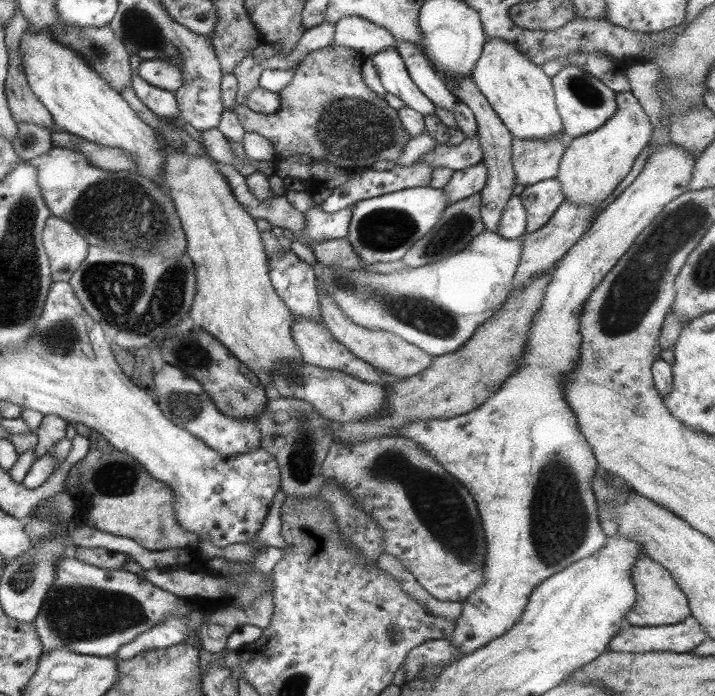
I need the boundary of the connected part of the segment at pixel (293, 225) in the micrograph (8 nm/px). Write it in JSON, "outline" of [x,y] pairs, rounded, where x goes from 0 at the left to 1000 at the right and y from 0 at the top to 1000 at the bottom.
{"outline":[[[299,233],[303,244],[315,254],[326,284],[343,305],[357,316],[368,313],[380,326],[401,328],[407,333],[420,333],[425,328],[427,312],[424,306],[411,302],[397,284],[396,276],[386,273],[385,282],[373,289],[359,289],[345,270],[343,254],[329,244],[329,239]]]}

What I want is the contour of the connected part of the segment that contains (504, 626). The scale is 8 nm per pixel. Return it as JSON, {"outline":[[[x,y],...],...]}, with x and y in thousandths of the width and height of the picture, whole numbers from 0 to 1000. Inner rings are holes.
{"outline":[[[936,205],[930,211],[924,211],[923,214],[919,214],[912,223],[908,223],[903,234],[899,237],[899,241],[897,243],[895,249],[887,256],[884,263],[876,269],[867,279],[852,293],[849,297],[846,297],[845,302],[839,305],[835,312],[831,313],[831,318],[828,319],[827,325],[822,326],[822,329],[813,338],[813,342],[801,352],[796,355],[796,359],[790,361],[790,365],[780,374],[779,381],[776,381],[776,386],[773,389],[773,394],[771,394],[769,404],[765,407],[761,427],[758,428],[758,438],[755,440],[755,444],[751,447],[751,451],[747,451],[747,463],[741,464],[741,473],[738,477],[737,487],[734,487],[734,500],[730,504],[730,516],[727,520],[724,520],[724,532],[720,532],[717,537],[713,537],[713,542],[708,545],[706,549],[702,550],[701,555],[697,556],[694,562],[691,562],[690,566],[685,568],[684,572],[680,573],[680,576],[670,585],[667,585],[664,589],[656,591],[653,595],[646,595],[638,599],[631,599],[622,603],[617,602],[594,602],[593,605],[572,605],[568,606],[565,611],[561,611],[550,624],[550,626],[559,626],[561,629],[569,629],[572,632],[576,632],[578,635],[582,635],[587,644],[590,644],[600,655],[604,655],[608,659],[608,664],[617,672],[628,681],[631,685],[636,687],[636,690],[642,691],[642,695],[646,695],[653,704],[655,708],[662,714],[662,718],[666,724],[666,731],[669,733],[671,749],[674,750],[674,760],[677,764],[678,772],[678,812],[676,812],[676,838],[673,838],[673,842],[667,843],[667,848],[663,848],[645,868],[645,884],[639,891],[636,891],[635,895],[635,904],[634,908],[627,914],[625,920],[629,922],[629,927],[634,927],[635,930],[641,931],[641,943],[635,945],[634,950],[639,948],[642,944],[649,944],[652,940],[659,940],[667,930],[676,928],[677,925],[681,925],[685,920],[691,920],[691,917],[699,915],[701,911],[703,911],[708,905],[712,905],[713,899],[717,899],[720,894],[726,888],[729,888],[729,882],[731,882],[731,876],[734,876],[734,868],[738,866],[738,856],[743,853],[743,849],[751,839],[755,839],[757,836],[762,835],[762,830],[768,830],[769,826],[778,825],[780,820],[787,819],[787,816],[792,816],[796,813],[796,810],[800,810],[801,807],[808,807],[810,805],[815,802],[824,800],[827,796],[831,796],[835,793],[835,790],[839,790],[843,783],[846,783],[848,770],[843,767],[843,763],[841,761],[838,749],[836,749],[836,733],[834,731],[834,721],[832,714],[829,713],[829,705],[827,704],[825,690],[829,684],[829,680],[832,675],[836,674],[835,665],[832,658],[829,658],[829,652],[827,649],[827,645],[824,644],[824,639],[820,638],[818,631],[815,629],[815,625],[811,622],[810,614],[807,612],[807,605],[804,601],[804,596],[797,591],[797,586],[793,583],[793,579],[789,576],[787,568],[786,568],[786,543],[790,540],[792,534],[794,532],[799,532],[803,527],[804,519],[807,517],[807,513],[810,511],[808,503],[810,503],[810,494],[813,494],[813,483],[808,476],[807,461],[810,450],[813,448],[813,444],[818,434],[818,430],[822,428],[824,422],[828,421],[828,417],[838,408],[842,402],[842,399],[852,391],[857,382],[860,382],[860,378],[880,359],[880,355],[885,351],[885,346],[888,342],[891,342],[892,336],[897,336],[897,332],[903,326],[908,325],[908,320],[922,307],[924,302],[927,302],[927,297],[930,297],[941,284],[945,284],[947,282],[951,282],[951,279],[955,279],[958,274],[961,274],[961,266],[964,264],[965,256],[968,254],[968,247],[971,243],[971,233],[973,228],[971,224],[964,218],[959,217],[952,210],[944,210],[944,207]]]}

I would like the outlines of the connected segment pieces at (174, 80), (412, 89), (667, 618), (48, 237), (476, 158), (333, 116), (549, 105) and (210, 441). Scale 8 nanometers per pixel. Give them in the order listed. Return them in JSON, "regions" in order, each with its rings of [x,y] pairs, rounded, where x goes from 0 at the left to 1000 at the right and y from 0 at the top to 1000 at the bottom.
{"regions":[[[[231,85],[199,86],[192,96],[192,109],[208,122],[239,134],[245,134],[253,124],[250,95]]],[[[540,69],[516,85],[540,134],[561,144],[566,154],[585,161],[590,168],[607,164],[608,152],[573,115],[562,83],[552,69]]],[[[899,797],[888,805],[883,816],[883,838],[888,846],[888,862],[883,876],[873,885],[881,898],[899,901],[944,897],[965,885],[962,865],[954,848],[927,813],[905,799]]],[[[74,310],[64,316],[59,333],[73,405],[95,405],[102,389],[113,379],[123,358],[123,348],[110,339],[95,319]]],[[[666,191],[664,195],[652,197],[648,204],[642,204],[635,211],[625,208],[604,210],[585,227],[585,233],[580,236],[585,239],[599,237],[606,243],[621,239],[634,246],[643,246],[653,239],[667,236],[673,230],[674,213]]],[[[455,68],[432,76],[410,103],[408,115],[389,134],[390,157],[382,164],[362,164],[340,151],[329,149],[324,159],[331,165],[341,191],[362,193],[379,204],[387,228],[427,223],[439,231],[467,236],[478,243],[513,243],[527,230],[552,233],[561,224],[572,193],[561,182],[557,161],[545,155],[536,141],[519,132],[505,111],[509,80],[490,69]]],[[[681,55],[662,92],[657,112],[716,200],[765,201],[787,191],[769,112],[759,106],[757,95],[740,89],[720,65],[702,55]]],[[[228,522],[225,529],[214,536],[213,546],[220,569],[218,582],[227,596],[245,612],[283,632],[292,644],[312,655],[337,652],[362,644],[364,621],[357,603],[340,601],[327,603],[309,595],[283,555],[255,532]]]]}

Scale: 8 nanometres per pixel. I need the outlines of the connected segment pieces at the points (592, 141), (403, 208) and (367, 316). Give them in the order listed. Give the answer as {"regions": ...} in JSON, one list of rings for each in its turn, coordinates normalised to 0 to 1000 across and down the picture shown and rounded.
{"regions":[[[[881,132],[860,134],[859,141],[863,158],[846,174],[843,181],[817,195],[794,200],[790,208],[776,257],[783,261],[787,287],[796,287],[801,296],[836,297],[842,293],[860,267],[877,253],[877,247],[883,244],[883,236],[888,233],[888,227],[897,221],[897,216],[910,200],[910,175],[906,174],[906,167],[899,162],[892,145]]],[[[597,266],[513,284],[491,299],[484,343],[509,379],[554,375],[608,325],[625,296],[622,277]]],[[[673,332],[656,351],[617,376],[527,394],[508,384],[474,388],[446,378],[438,382],[441,411],[462,425],[499,468],[554,480],[603,513],[628,509],[662,483],[664,473],[701,443],[716,417],[731,338],[715,345]]]]}

